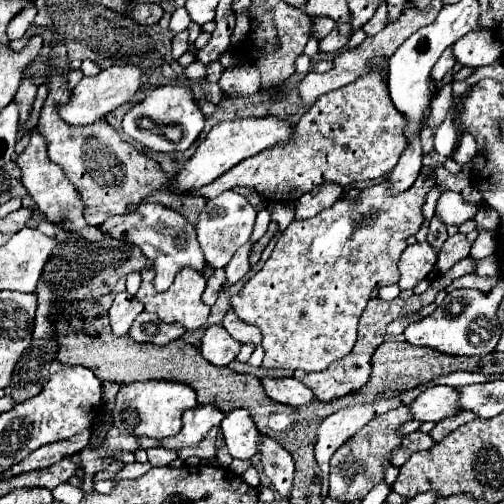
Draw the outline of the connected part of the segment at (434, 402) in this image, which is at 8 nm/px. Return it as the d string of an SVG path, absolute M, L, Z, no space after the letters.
M450 386L426 388L408 408L414 420L430 420L430 422L438 422L460 410L460 406L454 406L454 388Z

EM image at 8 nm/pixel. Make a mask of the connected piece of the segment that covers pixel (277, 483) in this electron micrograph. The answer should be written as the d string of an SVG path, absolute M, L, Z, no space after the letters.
M260 434L258 454L260 454L262 472L266 474L266 478L282 494L282 498L288 498L292 488L292 476L294 476L292 456L282 446L278 446L278 442L272 436L266 436L266 434Z

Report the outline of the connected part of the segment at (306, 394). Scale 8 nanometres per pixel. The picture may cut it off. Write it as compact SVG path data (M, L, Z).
M262 378L262 386L266 394L280 404L302 406L302 404L316 402L312 392L296 378Z

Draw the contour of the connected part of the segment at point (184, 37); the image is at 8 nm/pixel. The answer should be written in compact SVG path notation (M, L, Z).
M184 30L184 32L180 32L178 36L172 38L172 56L174 56L174 60L178 60L186 50L188 50L188 30Z

